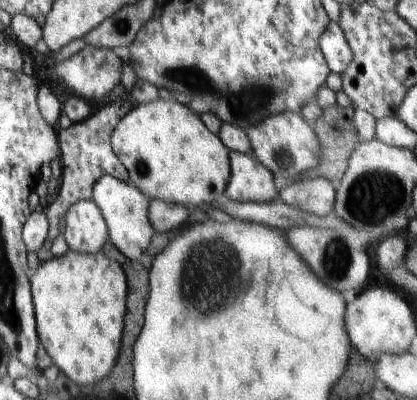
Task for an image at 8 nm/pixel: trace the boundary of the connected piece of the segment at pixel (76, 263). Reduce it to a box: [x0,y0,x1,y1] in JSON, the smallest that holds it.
[32,249,127,384]

